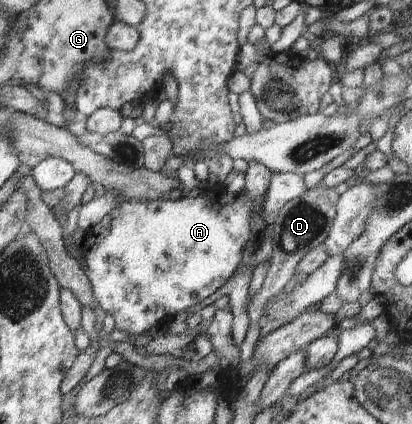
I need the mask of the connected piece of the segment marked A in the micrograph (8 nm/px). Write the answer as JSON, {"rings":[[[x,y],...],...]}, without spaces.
{"rings":[[[295,172],[272,174],[269,188],[265,194],[263,210],[255,210],[255,204],[245,196],[241,190],[235,195],[237,206],[219,204],[217,214],[213,200],[205,195],[187,196],[177,195],[157,200],[127,200],[113,207],[113,210],[99,222],[84,232],[84,239],[80,245],[80,254],[87,262],[86,275],[90,280],[95,300],[106,314],[115,319],[117,330],[128,334],[147,333],[153,326],[161,325],[170,316],[183,313],[185,308],[195,306],[221,290],[229,278],[235,274],[247,244],[252,239],[253,214],[257,212],[263,224],[269,225],[287,201],[299,198],[307,192],[304,175]]]}

